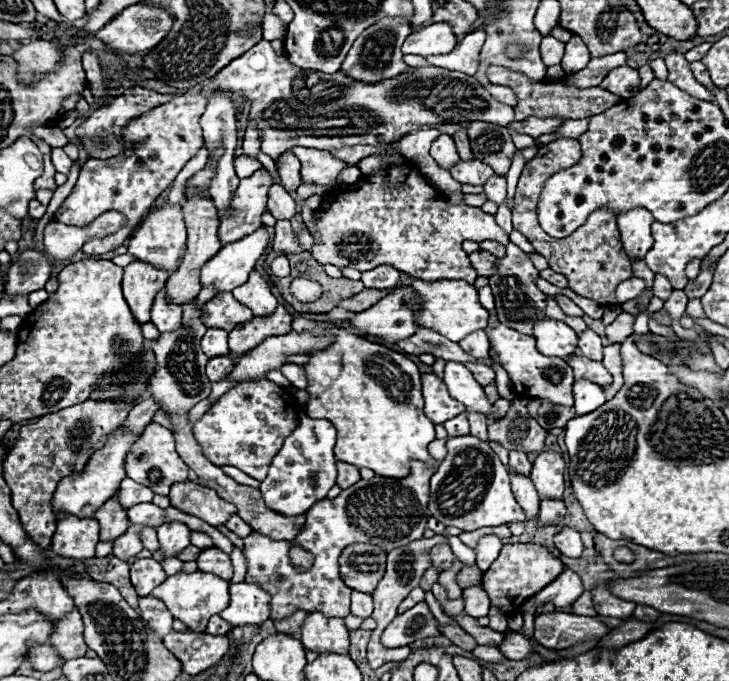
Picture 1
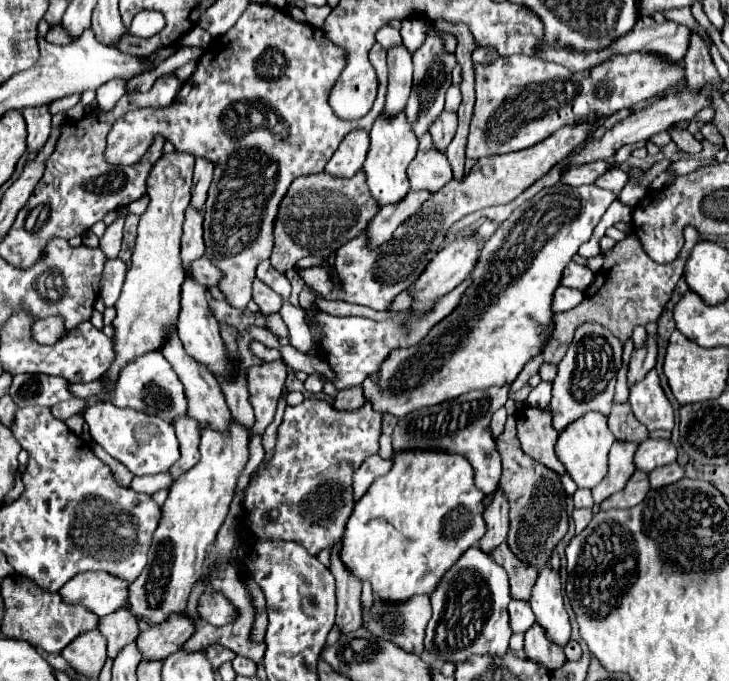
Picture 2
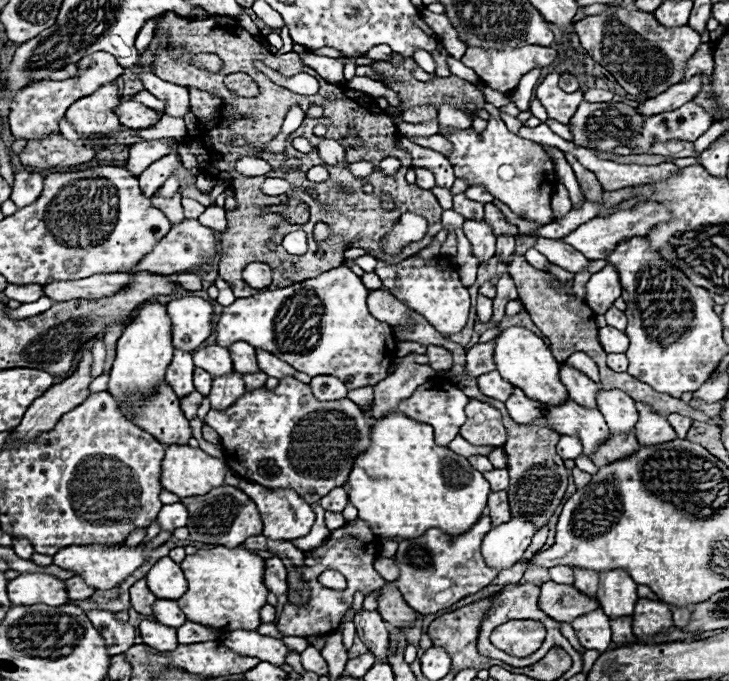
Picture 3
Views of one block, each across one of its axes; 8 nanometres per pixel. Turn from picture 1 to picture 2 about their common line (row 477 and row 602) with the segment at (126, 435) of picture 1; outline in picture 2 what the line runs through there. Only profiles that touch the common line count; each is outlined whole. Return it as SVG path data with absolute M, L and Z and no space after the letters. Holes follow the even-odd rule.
M84 572L66 582L60 594L68 604L82 604L96 616L106 616L126 606L128 584L108 572Z

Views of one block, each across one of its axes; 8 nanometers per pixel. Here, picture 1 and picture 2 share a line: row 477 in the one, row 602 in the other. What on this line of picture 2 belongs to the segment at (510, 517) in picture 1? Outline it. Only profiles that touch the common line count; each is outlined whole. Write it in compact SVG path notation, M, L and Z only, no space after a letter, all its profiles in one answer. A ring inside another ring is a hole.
M478 544L468 548L460 560L446 572L442 582L438 584L436 592L430 594L432 600L432 618L426 626L426 638L424 638L424 652L434 660L434 662L462 662L468 660L472 654L484 656L502 656L508 652L508 640L512 636L510 624L508 624L508 602L510 590L508 590L508 574L502 566L498 566L488 554L484 554Z

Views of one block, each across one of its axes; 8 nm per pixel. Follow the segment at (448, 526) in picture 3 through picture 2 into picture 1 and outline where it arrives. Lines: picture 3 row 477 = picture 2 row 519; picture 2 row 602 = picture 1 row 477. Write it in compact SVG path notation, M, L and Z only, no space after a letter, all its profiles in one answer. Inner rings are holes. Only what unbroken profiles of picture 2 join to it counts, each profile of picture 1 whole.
M338 328L336 342L330 346L332 348L324 348L322 352L310 356L310 360L302 368L310 384L310 388L306 388L308 392L306 414L310 418L326 418L334 424L338 432L338 440L334 448L336 458L354 464L358 468L370 468L378 476L386 476L386 478L408 476L410 460L430 462L432 458L426 446L434 440L434 424L422 412L424 398L420 390L418 366L410 358L382 344L370 342L364 336L354 334L350 328Z

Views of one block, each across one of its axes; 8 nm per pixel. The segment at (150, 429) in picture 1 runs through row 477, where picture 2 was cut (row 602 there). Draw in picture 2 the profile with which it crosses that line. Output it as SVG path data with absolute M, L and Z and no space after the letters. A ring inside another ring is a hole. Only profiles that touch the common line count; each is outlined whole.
M236 422L228 436L202 430L200 454L200 462L172 484L162 506L162 520L152 538L148 564L130 584L130 610L148 624L162 624L170 614L182 614L192 586L202 578L206 550L224 524L238 474L248 460L248 430Z

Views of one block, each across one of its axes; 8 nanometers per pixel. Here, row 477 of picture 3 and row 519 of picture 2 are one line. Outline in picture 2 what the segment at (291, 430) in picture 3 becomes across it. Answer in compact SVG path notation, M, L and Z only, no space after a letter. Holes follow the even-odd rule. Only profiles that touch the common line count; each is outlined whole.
M308 398L304 400L302 404L298 406L286 406L286 412L284 412L284 420L278 428L278 434L276 434L276 446L274 446L274 454L272 458L260 466L256 470L256 474L250 478L250 484L246 486L244 490L244 514L240 518L240 532L246 532L248 536L254 536L258 540L294 540L298 544L302 544L312 556L318 556L324 548L332 548L334 544L338 544L342 540L342 534L344 534L344 528L346 528L346 520L350 518L352 510L354 510L354 490L352 490L352 476L354 476L354 470L372 454L378 454L378 440L382 436L382 412L374 410L374 406L366 400L362 408L356 408L354 412L338 412L338 408L334 408L330 402L326 400L316 400L316 398Z

